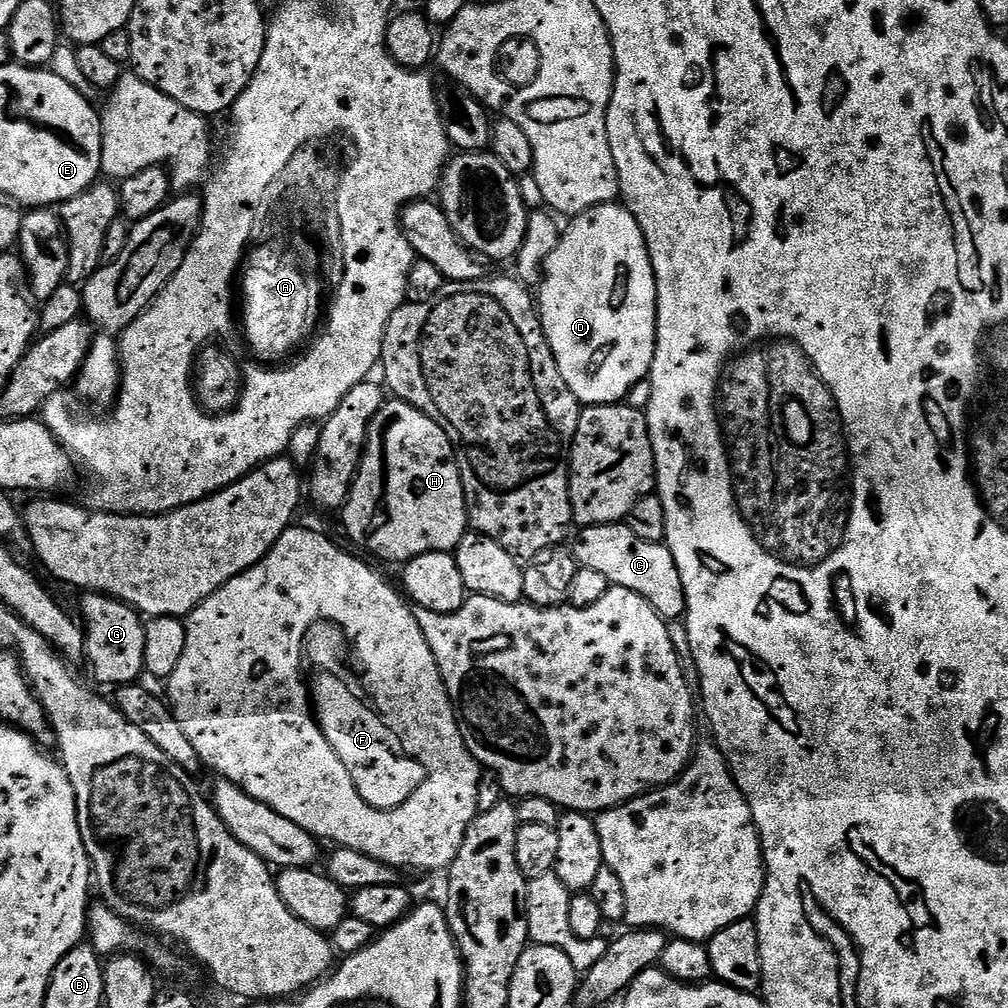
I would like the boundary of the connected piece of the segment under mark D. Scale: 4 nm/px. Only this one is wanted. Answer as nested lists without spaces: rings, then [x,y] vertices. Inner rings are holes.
[[[620,202],[599,204],[593,208],[587,208],[580,215],[571,217],[567,224],[568,229],[566,226],[561,231],[557,248],[544,262],[543,280],[538,287],[540,324],[544,327],[544,337],[548,340],[548,345],[554,354],[556,365],[566,382],[566,386],[570,386],[570,390],[576,395],[581,405],[619,404],[627,397],[628,392],[634,386],[638,386],[638,382],[649,379],[654,362],[654,350],[656,349],[656,275],[652,269],[648,247],[638,222]]]

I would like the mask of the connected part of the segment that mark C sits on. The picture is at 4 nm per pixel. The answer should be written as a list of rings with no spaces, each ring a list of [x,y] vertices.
[[[624,522],[595,524],[580,528],[577,533],[576,541],[571,541],[570,547],[581,568],[599,570],[608,579],[609,585],[634,590],[634,594],[646,598],[646,602],[650,602],[650,606],[654,606],[656,613],[664,620],[678,620],[687,613],[688,603],[682,578],[667,543],[646,542],[635,536]]]

